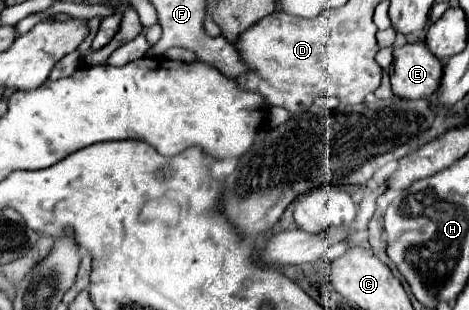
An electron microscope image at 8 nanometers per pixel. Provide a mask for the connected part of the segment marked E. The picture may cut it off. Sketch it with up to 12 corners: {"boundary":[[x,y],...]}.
{"boundary":[[423,43],[395,47],[397,97],[437,93],[443,63]]}

